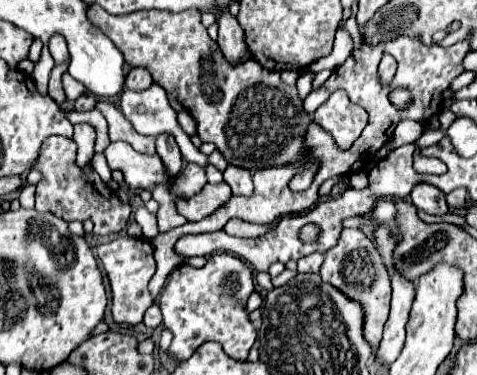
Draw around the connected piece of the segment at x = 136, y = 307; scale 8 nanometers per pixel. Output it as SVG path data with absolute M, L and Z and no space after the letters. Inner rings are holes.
M118 237L110 243L98 247L98 257L106 269L112 287L112 317L116 323L138 325L142 321L144 311L154 303L148 291L148 281L156 271L154 249L146 239L136 237Z

